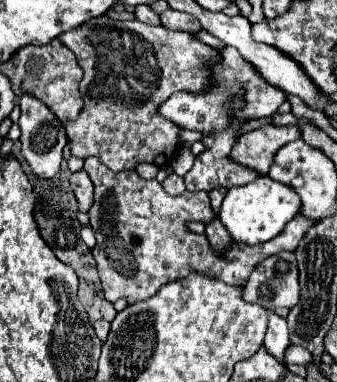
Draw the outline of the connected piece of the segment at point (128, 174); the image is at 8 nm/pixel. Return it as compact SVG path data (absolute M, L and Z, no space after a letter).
M94 158L84 160L84 170L94 185L94 204L88 216L98 244L92 250L92 256L102 280L104 298L112 304L120 298L124 298L128 306L148 300L148 296L154 296L164 284L186 278L192 272L222 278L222 282L228 286L242 286L256 264L276 252L294 250L306 230L314 224L314 220L298 214L286 224L280 236L250 248L246 244L234 244L228 252L220 254L212 250L204 234L194 234L186 228L186 222L190 220L204 222L208 216L216 216L210 208L210 198L206 192L184 192L180 196L170 196L164 192L158 180L144 180L134 170L112 172Z

